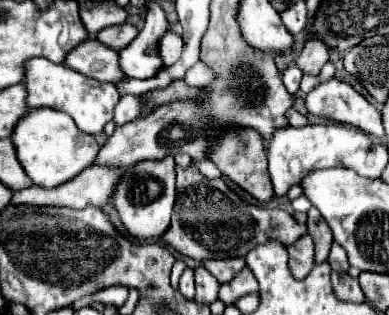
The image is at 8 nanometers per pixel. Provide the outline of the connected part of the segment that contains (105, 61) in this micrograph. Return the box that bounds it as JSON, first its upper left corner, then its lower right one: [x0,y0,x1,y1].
[66,38,126,84]

